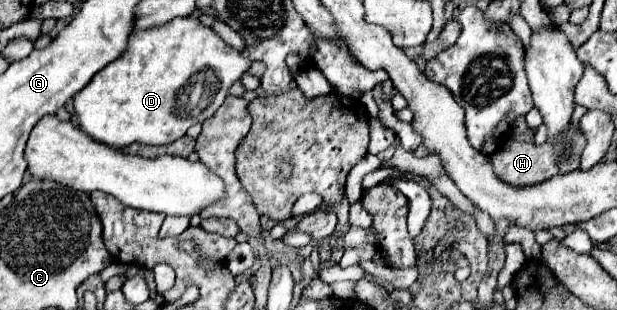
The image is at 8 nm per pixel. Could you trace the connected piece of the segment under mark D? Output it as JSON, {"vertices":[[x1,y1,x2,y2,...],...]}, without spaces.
{"vertices":[[174,18,164,26,134,32,122,56,102,68,90,80,90,84,74,96,74,114,78,116,80,128,86,134,114,148,124,148,134,142,152,146,172,144,172,140,184,136,192,124,204,122,216,114,228,96,230,84,240,80,248,66,250,58,246,58,240,50,224,44,224,40,212,32,212,28,202,26,200,20]]}

